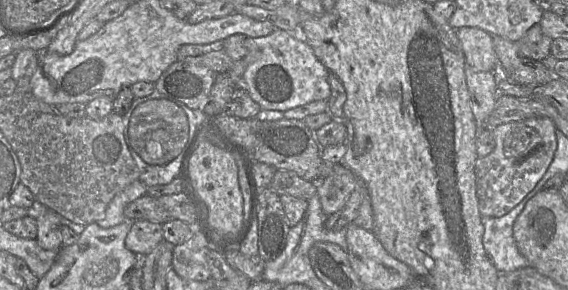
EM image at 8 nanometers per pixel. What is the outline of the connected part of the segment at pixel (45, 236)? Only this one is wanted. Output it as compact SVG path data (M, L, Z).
M36 200L31 208L29 216L36 219L37 223L37 242L39 246L45 250L56 250L63 246L61 236L60 214L45 207L42 204L36 203Z

